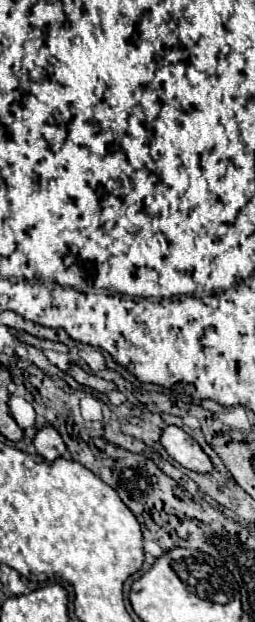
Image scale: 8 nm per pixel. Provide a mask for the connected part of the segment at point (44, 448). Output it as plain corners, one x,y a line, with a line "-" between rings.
51,426
41,428
37,432
33,444
35,444
37,452
45,458
45,462
53,462
53,460
61,458
65,454
65,450
67,450
67,446
63,444
59,432
55,428
51,428

